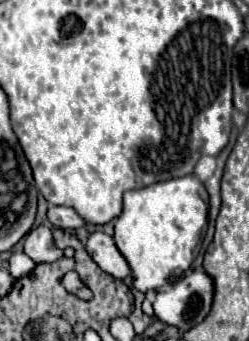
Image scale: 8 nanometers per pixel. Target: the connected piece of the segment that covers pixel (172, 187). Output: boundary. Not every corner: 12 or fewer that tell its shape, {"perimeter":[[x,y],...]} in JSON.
{"perimeter":[[195,174],[123,194],[115,244],[135,288],[195,260],[209,194]]}

